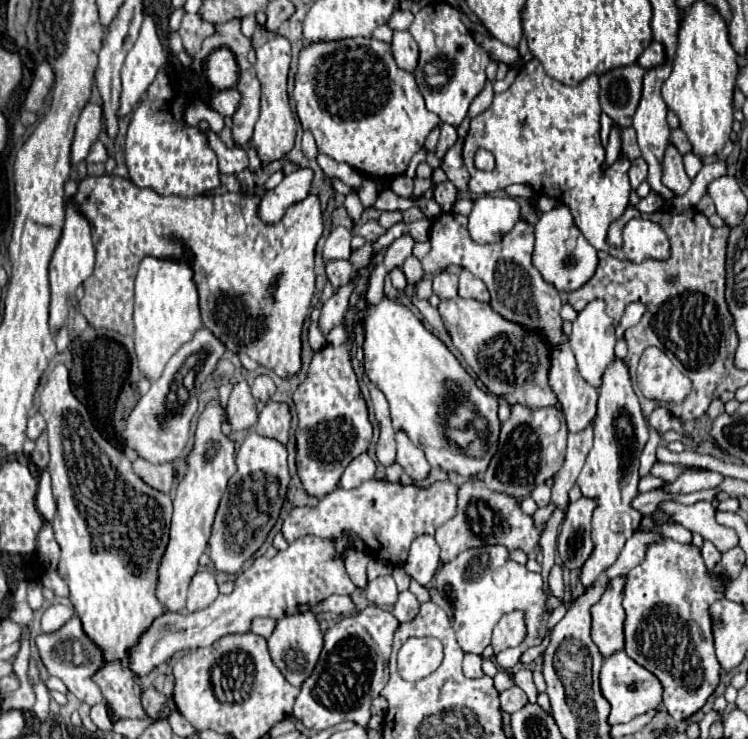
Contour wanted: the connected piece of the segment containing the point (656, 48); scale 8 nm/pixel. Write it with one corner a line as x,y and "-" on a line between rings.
652,42
642,54
640,54
640,58
638,58
638,64
642,66
642,68
654,68
654,66
660,66
662,62
664,62
664,48
658,44
658,42

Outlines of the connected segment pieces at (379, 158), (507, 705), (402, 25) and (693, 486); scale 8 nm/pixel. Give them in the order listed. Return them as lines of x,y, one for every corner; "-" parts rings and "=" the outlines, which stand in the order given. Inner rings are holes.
376,38
304,44
292,96
302,128
314,134
320,152
380,178
404,174
426,136
442,124
426,108
414,74
400,70
390,46
=
512,686
512,688
508,688
508,690
504,690
504,692
500,692
500,706
502,706
502,710
504,712
518,712
520,708
524,708
528,704
528,696
526,696
526,692
522,690
522,688
518,688
518,686
=
396,10
392,14
392,18
388,20
388,26
392,30
408,30
410,24
412,24
412,20
414,20
414,14
410,10
=
708,470
706,472
686,472
676,482
664,484
658,490
662,490
664,494
690,494
690,492
698,492
698,490
716,488
720,484
720,480
724,480
724,476
718,472
708,472

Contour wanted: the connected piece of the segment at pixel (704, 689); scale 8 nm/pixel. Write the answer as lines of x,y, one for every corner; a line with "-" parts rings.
670,538
648,544
646,558
642,564
632,568
626,576
622,606
626,610
624,620
624,652
650,670
664,688
664,706
674,720
684,720
698,712
708,696
714,692
720,680
720,662
714,654
714,634
712,634
712,616
710,604
724,598
730,578
718,562
710,572
702,560
700,548
694,544
680,544

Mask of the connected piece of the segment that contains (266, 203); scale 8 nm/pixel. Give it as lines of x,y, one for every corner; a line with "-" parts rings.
298,168
292,174
284,176
284,180
274,190
268,190
262,196
262,204
260,204
260,212
258,212
260,218
268,224
278,222
284,216
288,206
292,206
298,200
302,200
304,196
308,196
312,178
314,178
312,168

